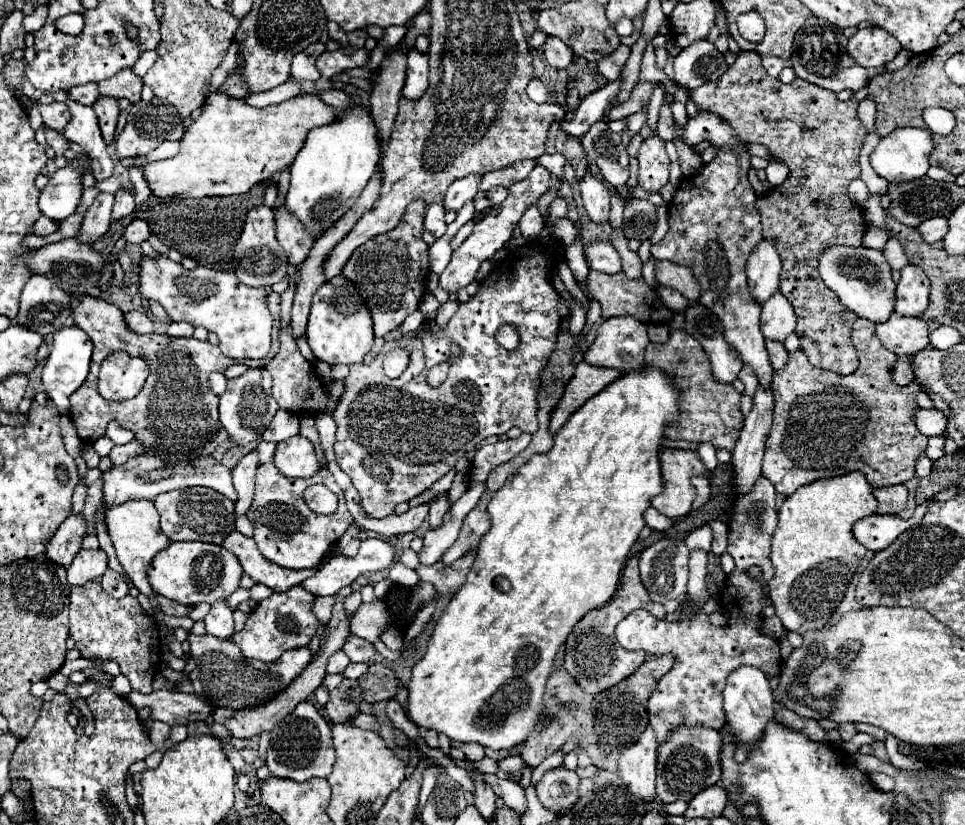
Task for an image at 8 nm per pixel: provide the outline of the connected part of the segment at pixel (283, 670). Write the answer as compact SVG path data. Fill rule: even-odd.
M189 634L191 654L197 658L197 666L191 672L191 682L195 688L195 694L203 700L209 700L215 708L255 708L257 704L267 704L273 700L279 692L283 692L309 664L311 650L309 648L295 648L289 652L283 652L281 658L277 658L273 664L261 664L257 660L249 660L243 656L243 652L233 644L231 640L221 640L211 634L195 636Z

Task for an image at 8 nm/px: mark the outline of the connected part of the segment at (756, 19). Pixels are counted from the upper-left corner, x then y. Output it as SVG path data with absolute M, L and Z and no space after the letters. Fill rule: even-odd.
M747 12L747 14L739 16L737 26L739 26L741 36L747 40L753 40L753 42L759 42L765 34L765 22L757 12Z

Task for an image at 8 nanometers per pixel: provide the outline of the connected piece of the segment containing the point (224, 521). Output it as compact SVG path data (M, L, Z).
M187 488L187 490L165 492L165 494L159 494L153 500L153 504L161 516L163 534L173 542L199 540L199 542L221 544L225 536L229 536L229 532L235 530L233 502L211 488Z

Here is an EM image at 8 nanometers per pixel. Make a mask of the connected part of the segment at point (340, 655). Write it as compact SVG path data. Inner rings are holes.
M343 650L335 652L331 658L329 658L329 664L327 664L327 674L343 674L343 670L349 666L349 658L345 656Z

